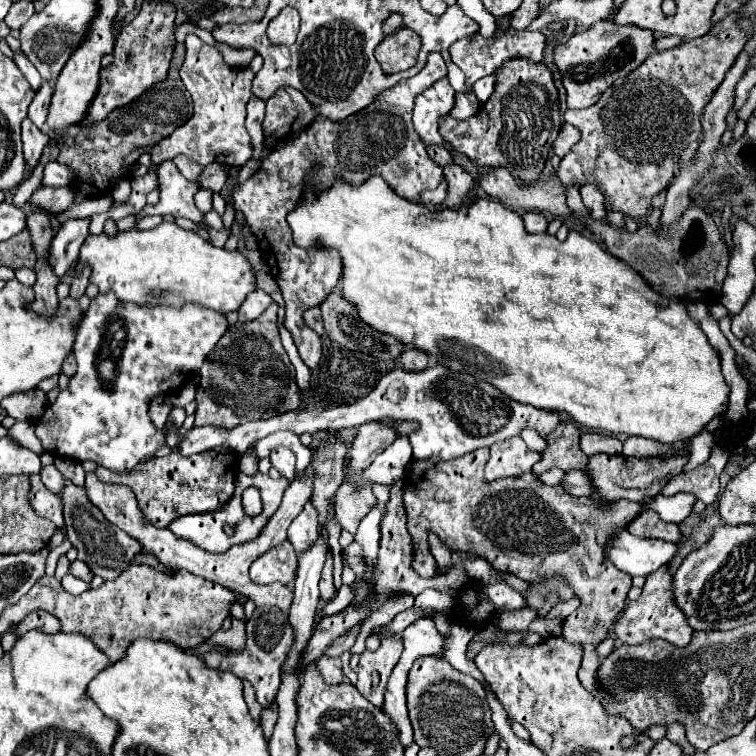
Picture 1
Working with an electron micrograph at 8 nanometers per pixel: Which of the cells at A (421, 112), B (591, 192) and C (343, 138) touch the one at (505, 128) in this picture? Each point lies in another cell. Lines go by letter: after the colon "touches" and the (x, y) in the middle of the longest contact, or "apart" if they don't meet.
A: touches (440, 129)
B: apart
C: apart

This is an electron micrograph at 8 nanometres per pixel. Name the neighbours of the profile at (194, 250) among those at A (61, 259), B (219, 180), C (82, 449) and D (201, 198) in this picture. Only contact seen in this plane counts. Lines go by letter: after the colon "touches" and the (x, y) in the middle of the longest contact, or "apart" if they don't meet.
A: touches (79, 251)
B: apart
C: touches (161, 303)
D: apart

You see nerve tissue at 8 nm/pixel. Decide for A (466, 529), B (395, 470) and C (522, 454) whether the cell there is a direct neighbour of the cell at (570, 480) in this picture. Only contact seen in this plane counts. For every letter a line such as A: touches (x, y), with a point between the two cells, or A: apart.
A: touches (573, 494)
B: apart
C: apart

